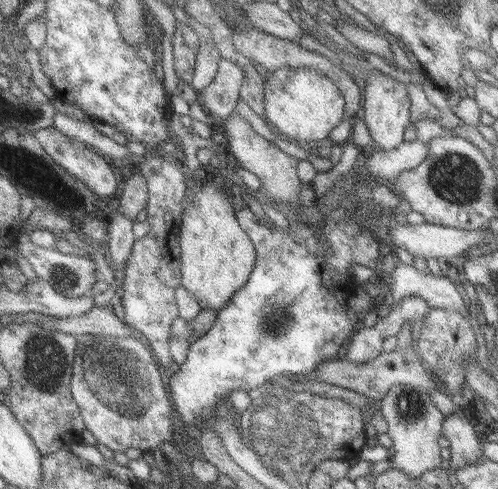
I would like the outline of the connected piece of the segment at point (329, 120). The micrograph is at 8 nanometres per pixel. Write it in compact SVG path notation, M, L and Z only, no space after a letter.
M279 67L269 71L264 80L264 119L270 128L289 142L314 146L317 140L332 135L332 129L343 116L344 100L339 89L316 70Z

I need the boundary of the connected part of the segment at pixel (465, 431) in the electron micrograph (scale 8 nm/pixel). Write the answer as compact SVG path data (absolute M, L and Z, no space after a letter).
M452 413L444 416L440 434L449 442L450 470L463 468L482 456L477 434L463 414Z

